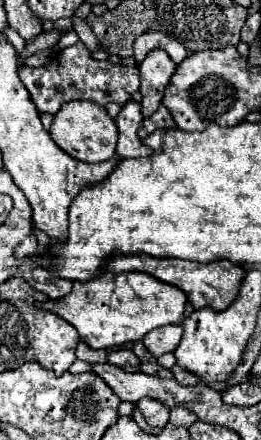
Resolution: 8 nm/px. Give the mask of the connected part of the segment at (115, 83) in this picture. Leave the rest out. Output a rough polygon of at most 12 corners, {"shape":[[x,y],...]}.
{"shape":[[81,41],[19,77],[37,111],[85,99],[125,105],[137,65],[93,59]]}

